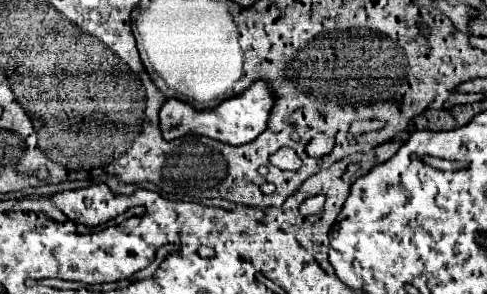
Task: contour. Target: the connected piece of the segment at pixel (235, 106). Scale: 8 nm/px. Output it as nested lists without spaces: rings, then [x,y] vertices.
[[[266,79],[252,81],[252,85],[242,91],[242,95],[230,97],[220,105],[216,105],[214,109],[196,111],[190,103],[184,103],[180,99],[168,99],[160,109],[160,129],[166,141],[184,135],[206,135],[226,145],[246,145],[266,129],[274,103],[276,103],[276,91]]]

